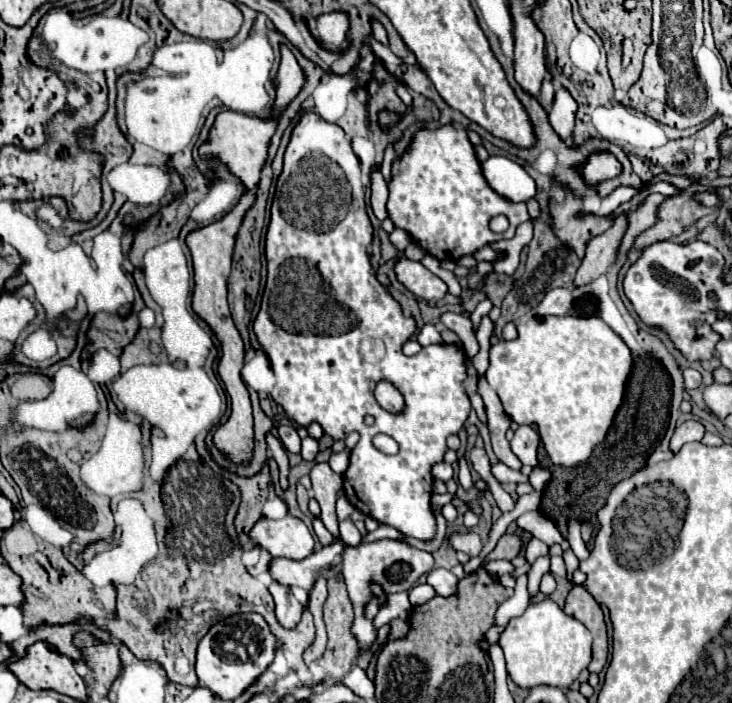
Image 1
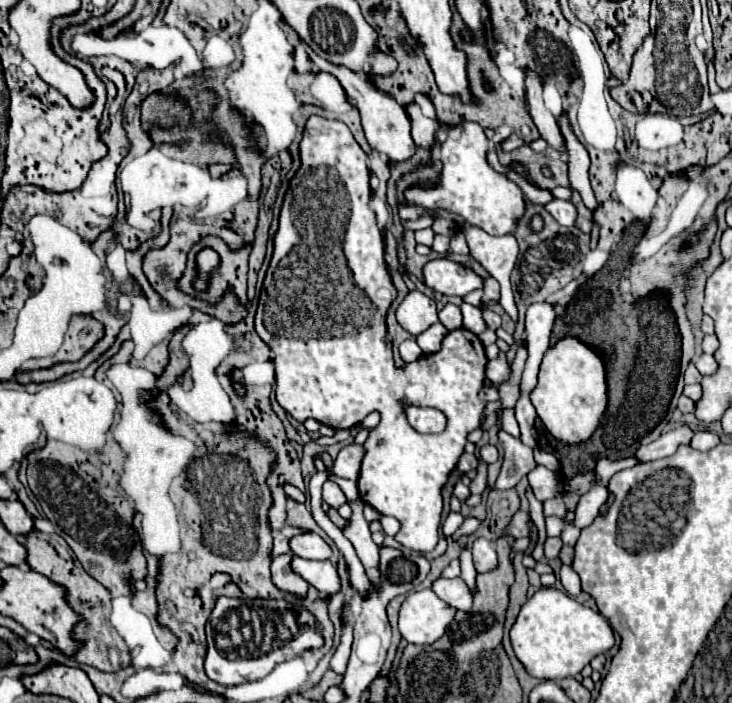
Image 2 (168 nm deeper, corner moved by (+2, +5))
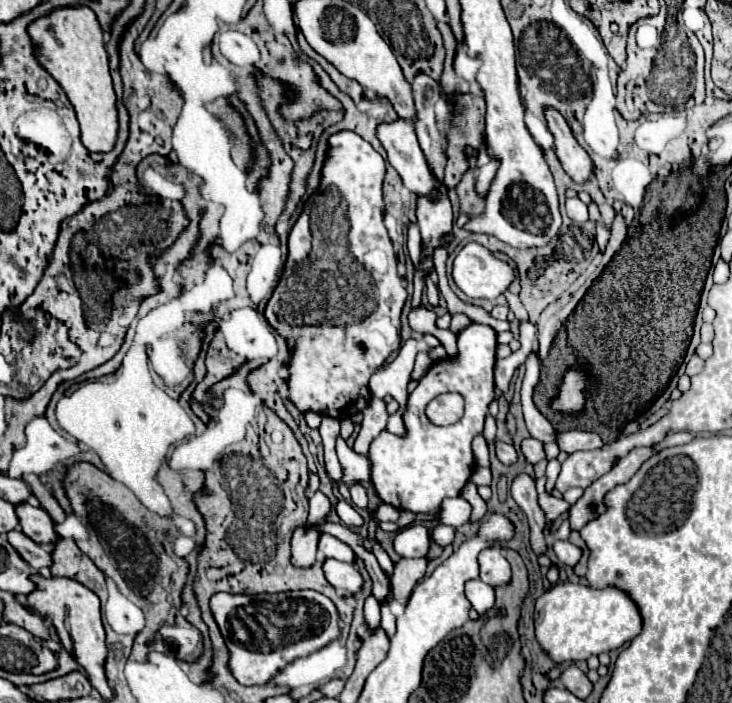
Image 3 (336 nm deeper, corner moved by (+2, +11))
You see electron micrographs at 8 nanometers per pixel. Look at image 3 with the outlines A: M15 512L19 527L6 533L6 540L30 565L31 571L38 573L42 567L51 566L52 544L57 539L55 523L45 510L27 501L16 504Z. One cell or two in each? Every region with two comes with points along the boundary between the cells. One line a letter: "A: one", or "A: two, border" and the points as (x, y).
A: two, border (18, 528), (35, 541), (51, 546)

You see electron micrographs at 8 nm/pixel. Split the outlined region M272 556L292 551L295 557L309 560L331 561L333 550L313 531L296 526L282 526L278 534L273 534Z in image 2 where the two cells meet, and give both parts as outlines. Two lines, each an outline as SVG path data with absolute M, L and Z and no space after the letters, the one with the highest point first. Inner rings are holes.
M286 524L286 526L282 526L282 530L278 530L278 534L273 534L274 542L271 555L275 557L279 554L285 554L285 552L289 552L290 539L292 539L293 536L308 533L308 531L309 530L305 528L289 526L288 524Z
M313 531L293 536L290 539L290 551L295 557L309 560L331 561L333 550Z

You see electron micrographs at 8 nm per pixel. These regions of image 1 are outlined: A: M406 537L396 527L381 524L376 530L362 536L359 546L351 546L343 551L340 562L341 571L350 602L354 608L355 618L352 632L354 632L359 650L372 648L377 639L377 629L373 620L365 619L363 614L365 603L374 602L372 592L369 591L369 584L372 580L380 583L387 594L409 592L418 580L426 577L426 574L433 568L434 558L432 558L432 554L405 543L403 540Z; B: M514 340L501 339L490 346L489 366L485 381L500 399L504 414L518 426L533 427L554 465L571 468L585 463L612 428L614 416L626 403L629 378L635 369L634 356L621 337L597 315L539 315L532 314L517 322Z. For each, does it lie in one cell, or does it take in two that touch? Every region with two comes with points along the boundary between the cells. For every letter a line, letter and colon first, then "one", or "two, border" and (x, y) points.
A: two, border (402, 540), (383, 538), (361, 544)
B: one

